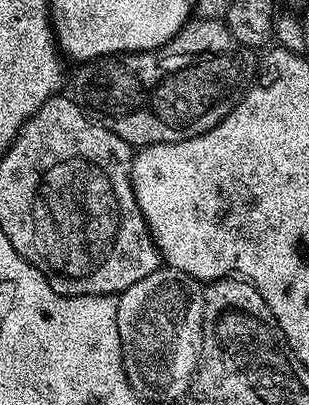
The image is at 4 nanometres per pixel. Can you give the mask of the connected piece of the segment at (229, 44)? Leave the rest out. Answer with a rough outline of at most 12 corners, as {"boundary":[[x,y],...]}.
{"boundary":[[195,18],[153,51],[80,63],[75,103],[136,149],[238,106],[256,53]]}

